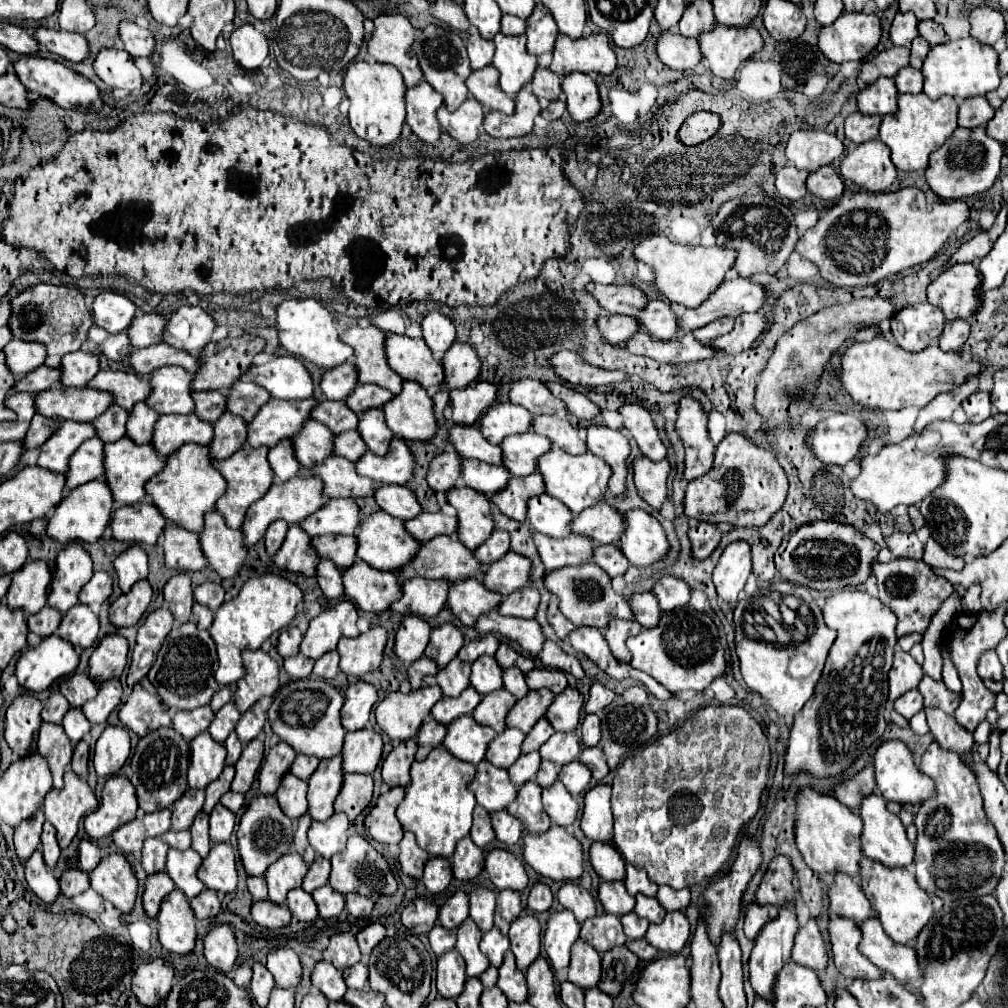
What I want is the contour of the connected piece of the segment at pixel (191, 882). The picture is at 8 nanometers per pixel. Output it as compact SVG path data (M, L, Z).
M169 848L165 872L171 876L175 886L185 892L185 896L189 900L205 888L205 884L197 878L199 864L201 864L201 856L195 850L191 850L191 848L189 850Z

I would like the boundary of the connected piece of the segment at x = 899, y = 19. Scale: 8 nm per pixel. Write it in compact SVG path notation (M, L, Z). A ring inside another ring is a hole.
M897 12L891 28L889 28L889 38L895 46L909 48L911 40L919 36L917 32L917 18L911 16L909 12Z

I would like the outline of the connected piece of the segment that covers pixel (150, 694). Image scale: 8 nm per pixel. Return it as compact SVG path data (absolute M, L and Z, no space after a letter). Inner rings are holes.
M143 678L133 686L127 702L119 710L119 720L125 728L133 730L139 736L145 736L159 726L171 726L167 710L169 708L159 700L153 684Z

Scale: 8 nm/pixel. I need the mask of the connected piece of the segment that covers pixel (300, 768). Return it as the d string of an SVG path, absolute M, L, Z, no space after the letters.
M297 754L295 762L293 762L293 766L291 766L291 774L299 776L301 780L307 780L307 778L309 778L309 776L311 776L311 774L315 772L317 764L319 764L319 760L317 760L315 756L305 756L305 754Z

